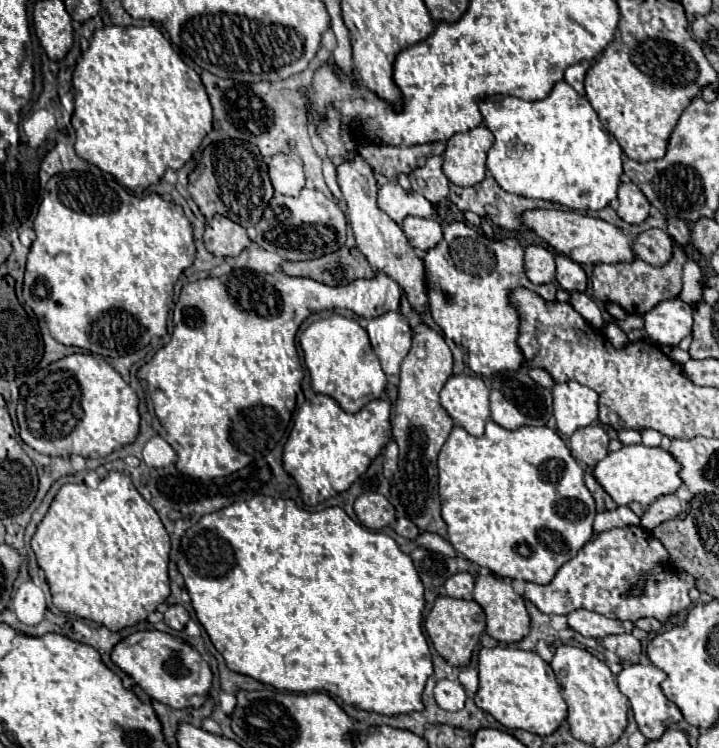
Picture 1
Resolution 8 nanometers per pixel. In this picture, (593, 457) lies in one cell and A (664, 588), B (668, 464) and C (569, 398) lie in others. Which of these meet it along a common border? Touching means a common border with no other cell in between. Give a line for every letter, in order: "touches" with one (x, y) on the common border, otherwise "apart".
A: apart
B: touches (599, 460)
C: touches (582, 427)

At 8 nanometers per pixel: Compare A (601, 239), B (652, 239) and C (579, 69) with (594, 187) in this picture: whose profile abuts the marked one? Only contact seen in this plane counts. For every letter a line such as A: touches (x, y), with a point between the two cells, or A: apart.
A: touches (575, 210)
B: apart
C: touches (573, 88)

